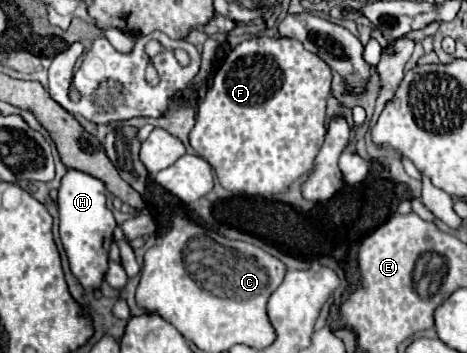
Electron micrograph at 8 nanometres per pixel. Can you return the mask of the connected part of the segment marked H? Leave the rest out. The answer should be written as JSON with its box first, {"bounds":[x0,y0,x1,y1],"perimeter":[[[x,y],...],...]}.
{"bounds":[58,169,116,291],"perimeter":[[[70,169],[58,189],[58,211],[60,211],[60,239],[70,263],[72,275],[86,291],[100,289],[108,269],[108,249],[112,243],[112,231],[116,219],[106,207],[106,187],[100,179],[90,177],[82,171]]]}

